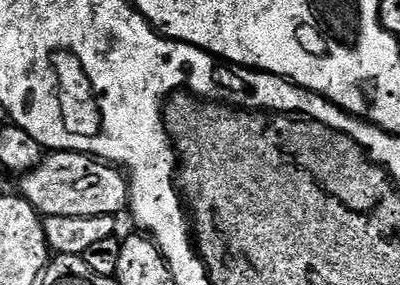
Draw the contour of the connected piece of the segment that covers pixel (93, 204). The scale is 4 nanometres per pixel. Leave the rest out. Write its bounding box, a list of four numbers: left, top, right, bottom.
[18,151,129,218]

